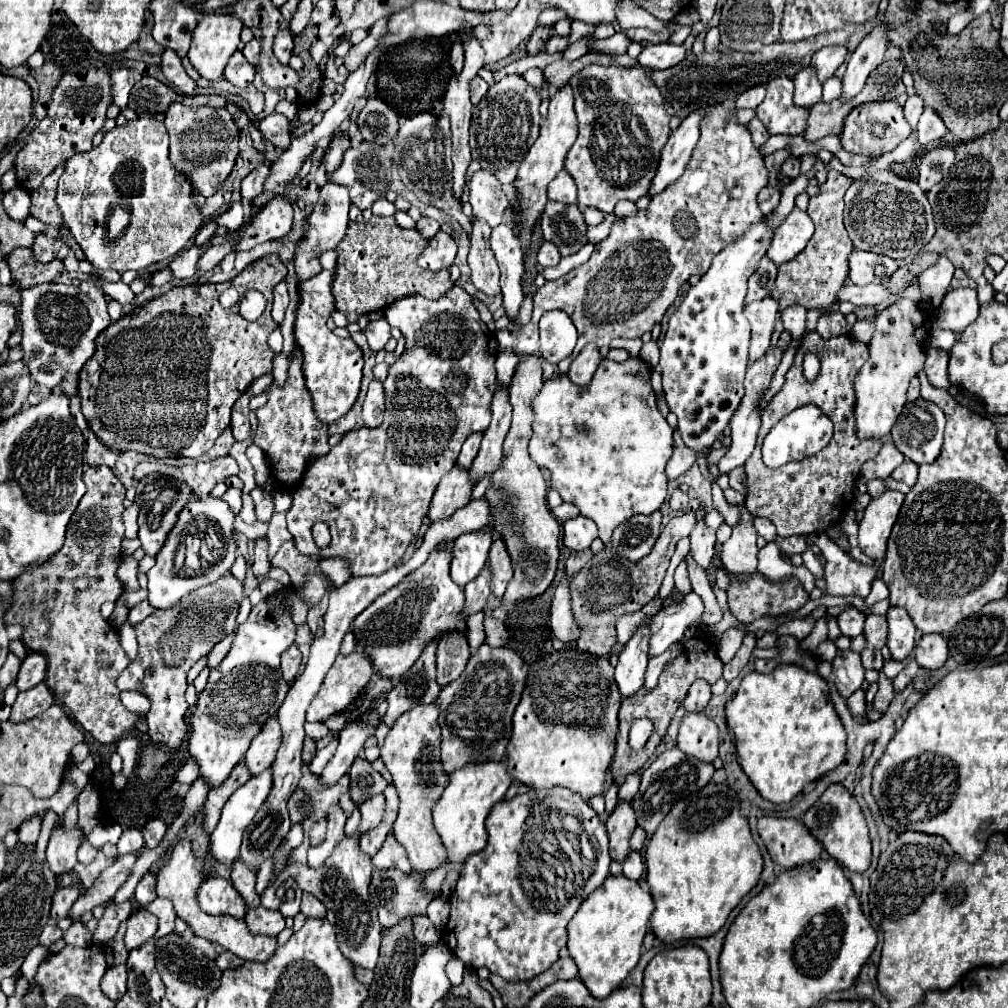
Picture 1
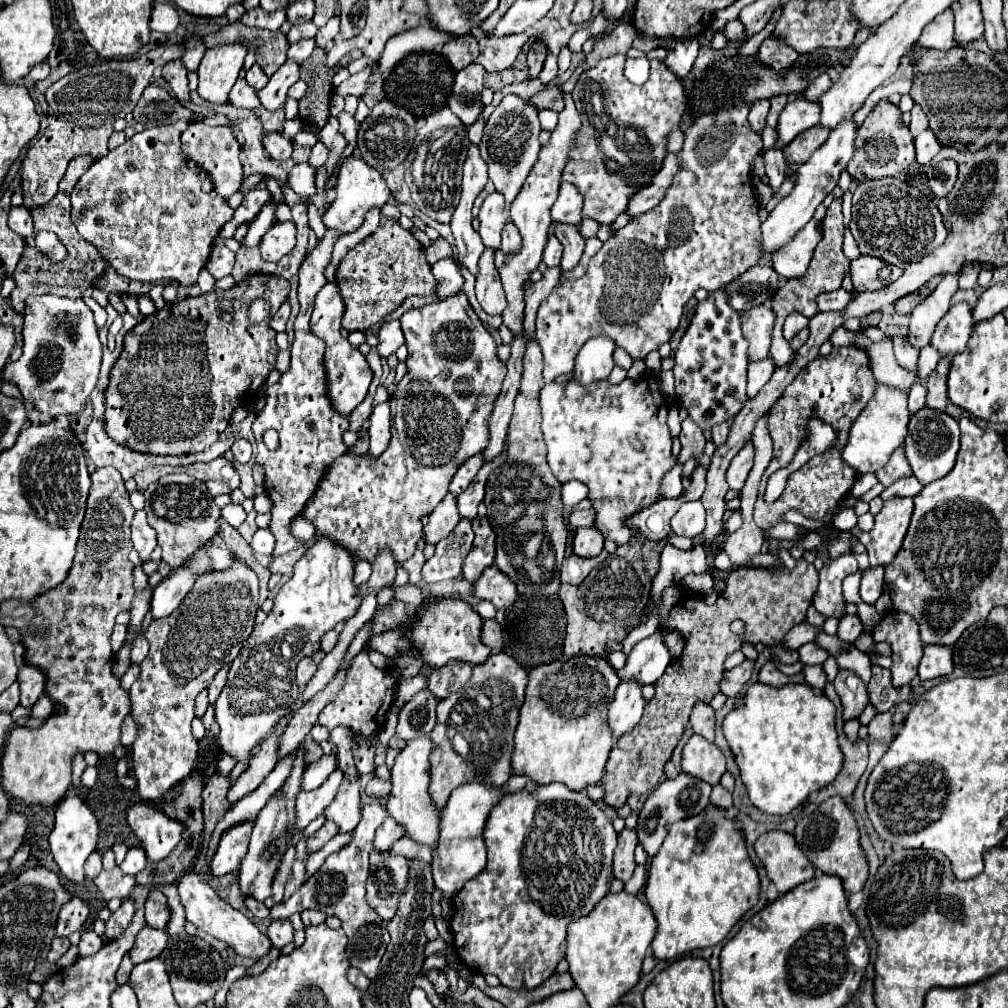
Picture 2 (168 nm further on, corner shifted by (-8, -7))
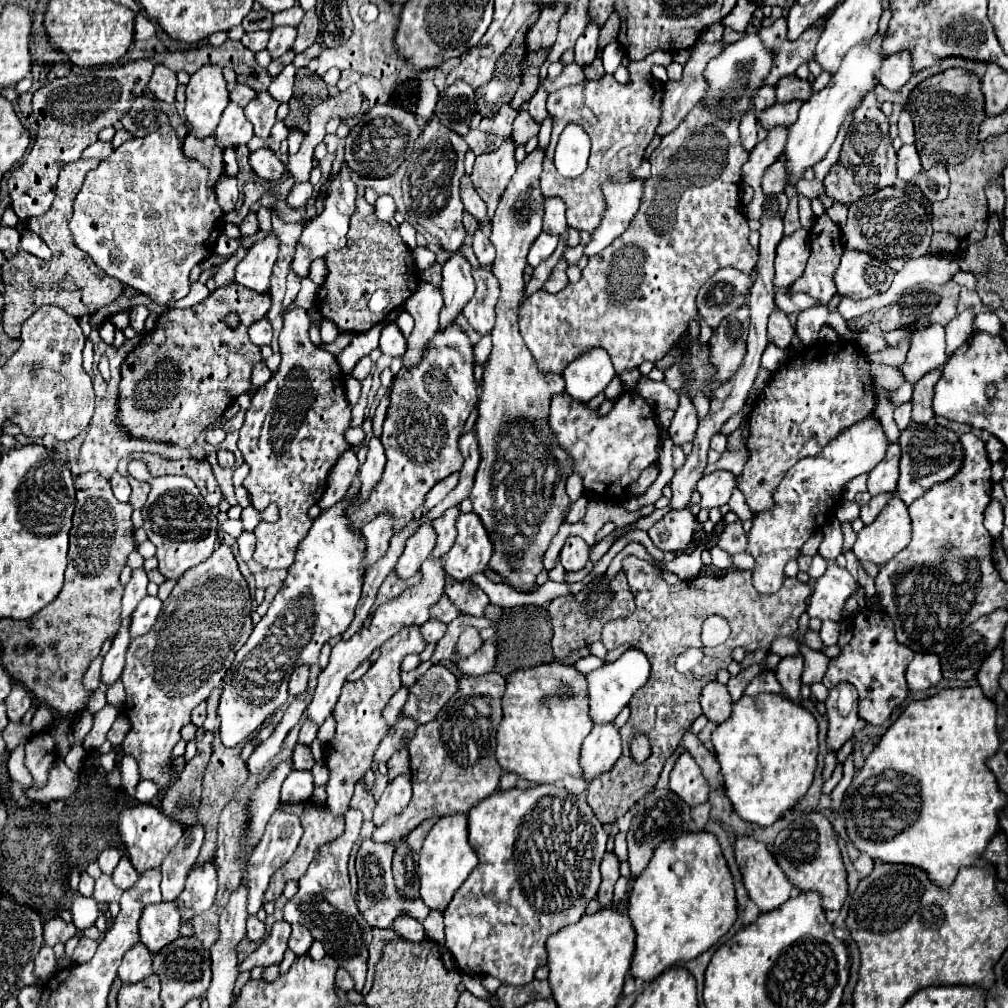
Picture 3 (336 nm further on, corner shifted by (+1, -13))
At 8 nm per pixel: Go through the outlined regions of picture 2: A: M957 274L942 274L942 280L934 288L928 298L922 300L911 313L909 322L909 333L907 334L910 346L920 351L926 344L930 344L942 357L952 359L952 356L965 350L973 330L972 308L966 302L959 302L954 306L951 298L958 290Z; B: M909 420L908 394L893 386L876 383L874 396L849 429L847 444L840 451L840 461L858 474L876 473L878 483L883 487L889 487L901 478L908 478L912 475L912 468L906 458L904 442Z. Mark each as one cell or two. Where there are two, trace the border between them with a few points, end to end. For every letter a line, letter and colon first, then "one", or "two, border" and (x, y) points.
A: two, border (951, 304), (934, 326), (928, 341), (929, 343)
B: two, border (903, 445), (900, 445), (889, 456), (885, 464), (875, 472)

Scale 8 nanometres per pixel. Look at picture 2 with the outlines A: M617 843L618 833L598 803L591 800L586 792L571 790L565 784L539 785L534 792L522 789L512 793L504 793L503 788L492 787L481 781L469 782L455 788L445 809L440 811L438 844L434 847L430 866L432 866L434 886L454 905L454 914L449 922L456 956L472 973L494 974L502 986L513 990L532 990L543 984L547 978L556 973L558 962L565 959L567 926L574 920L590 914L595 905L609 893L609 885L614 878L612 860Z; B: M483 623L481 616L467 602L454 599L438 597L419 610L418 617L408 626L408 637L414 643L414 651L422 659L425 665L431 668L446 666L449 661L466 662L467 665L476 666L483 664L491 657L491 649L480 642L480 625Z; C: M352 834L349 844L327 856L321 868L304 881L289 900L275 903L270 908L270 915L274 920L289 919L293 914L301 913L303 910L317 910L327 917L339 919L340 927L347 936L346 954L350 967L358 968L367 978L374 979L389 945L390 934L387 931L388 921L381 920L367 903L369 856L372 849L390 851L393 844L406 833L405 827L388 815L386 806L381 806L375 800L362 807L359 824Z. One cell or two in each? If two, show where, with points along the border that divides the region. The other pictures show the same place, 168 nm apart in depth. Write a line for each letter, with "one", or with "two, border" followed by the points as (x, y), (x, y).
A: two, border (503, 792), (488, 812), (484, 823), (482, 838), (487, 854), (486, 863), (451, 900)
B: one
C: two, border (388, 815), (375, 830), (373, 838), (374, 848)

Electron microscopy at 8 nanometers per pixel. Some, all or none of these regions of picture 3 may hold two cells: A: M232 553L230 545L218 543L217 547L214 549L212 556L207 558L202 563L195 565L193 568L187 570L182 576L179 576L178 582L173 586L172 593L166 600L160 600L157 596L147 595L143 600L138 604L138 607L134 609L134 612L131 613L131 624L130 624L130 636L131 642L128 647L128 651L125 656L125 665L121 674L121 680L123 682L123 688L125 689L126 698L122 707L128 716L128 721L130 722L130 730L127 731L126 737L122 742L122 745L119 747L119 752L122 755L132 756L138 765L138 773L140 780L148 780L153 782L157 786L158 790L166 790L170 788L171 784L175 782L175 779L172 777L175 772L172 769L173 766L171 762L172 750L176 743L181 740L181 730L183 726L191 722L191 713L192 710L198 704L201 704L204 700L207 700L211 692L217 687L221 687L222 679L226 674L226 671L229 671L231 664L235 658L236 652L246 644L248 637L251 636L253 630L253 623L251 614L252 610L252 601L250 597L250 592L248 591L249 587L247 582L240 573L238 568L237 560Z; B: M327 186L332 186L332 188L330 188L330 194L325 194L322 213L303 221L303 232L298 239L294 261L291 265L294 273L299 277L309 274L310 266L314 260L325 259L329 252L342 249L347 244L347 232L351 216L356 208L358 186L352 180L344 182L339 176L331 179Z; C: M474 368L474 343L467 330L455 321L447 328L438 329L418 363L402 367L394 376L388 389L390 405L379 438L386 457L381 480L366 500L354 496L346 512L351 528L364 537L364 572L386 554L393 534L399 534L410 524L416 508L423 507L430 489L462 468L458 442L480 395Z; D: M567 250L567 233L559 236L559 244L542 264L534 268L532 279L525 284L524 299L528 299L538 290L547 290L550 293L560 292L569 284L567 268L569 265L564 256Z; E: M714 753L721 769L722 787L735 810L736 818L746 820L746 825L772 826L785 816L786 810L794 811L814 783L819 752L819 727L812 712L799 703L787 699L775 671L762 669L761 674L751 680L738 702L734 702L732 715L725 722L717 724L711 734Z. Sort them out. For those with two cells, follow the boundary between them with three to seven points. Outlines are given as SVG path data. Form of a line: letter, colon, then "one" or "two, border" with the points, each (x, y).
A: two, border (163, 601), (159, 614), (151, 628), (144, 634), (137, 635), (131, 639)
B: one
C: two, border (361, 531), (372, 519), (382, 512), (386, 512), (392, 520), (391, 529), (393, 533)
D: two, border (563, 255), (555, 263), (542, 285), (543, 288)
E: two, border (743, 694), (755, 695), (761, 692), (783, 694)

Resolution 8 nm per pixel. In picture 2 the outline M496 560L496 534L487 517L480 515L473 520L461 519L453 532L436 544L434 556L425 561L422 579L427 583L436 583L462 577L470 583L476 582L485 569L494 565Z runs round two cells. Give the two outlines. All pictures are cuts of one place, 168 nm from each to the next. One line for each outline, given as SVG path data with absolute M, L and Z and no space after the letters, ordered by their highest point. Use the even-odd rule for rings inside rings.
M480 515L471 520L474 539L472 548L462 564L462 578L470 583L476 582L485 569L494 565L496 560L496 534L487 517Z
M461 519L453 532L436 544L434 556L425 561L422 579L436 583L462 577L462 564L474 539L471 520Z

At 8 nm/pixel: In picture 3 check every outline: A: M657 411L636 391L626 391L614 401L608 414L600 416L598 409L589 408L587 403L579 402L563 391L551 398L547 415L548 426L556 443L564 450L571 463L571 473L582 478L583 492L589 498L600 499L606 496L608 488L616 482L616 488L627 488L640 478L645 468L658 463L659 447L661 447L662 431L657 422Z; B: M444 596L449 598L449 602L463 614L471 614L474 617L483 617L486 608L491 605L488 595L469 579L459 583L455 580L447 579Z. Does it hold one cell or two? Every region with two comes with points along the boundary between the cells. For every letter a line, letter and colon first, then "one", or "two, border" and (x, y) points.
A: one
B: one

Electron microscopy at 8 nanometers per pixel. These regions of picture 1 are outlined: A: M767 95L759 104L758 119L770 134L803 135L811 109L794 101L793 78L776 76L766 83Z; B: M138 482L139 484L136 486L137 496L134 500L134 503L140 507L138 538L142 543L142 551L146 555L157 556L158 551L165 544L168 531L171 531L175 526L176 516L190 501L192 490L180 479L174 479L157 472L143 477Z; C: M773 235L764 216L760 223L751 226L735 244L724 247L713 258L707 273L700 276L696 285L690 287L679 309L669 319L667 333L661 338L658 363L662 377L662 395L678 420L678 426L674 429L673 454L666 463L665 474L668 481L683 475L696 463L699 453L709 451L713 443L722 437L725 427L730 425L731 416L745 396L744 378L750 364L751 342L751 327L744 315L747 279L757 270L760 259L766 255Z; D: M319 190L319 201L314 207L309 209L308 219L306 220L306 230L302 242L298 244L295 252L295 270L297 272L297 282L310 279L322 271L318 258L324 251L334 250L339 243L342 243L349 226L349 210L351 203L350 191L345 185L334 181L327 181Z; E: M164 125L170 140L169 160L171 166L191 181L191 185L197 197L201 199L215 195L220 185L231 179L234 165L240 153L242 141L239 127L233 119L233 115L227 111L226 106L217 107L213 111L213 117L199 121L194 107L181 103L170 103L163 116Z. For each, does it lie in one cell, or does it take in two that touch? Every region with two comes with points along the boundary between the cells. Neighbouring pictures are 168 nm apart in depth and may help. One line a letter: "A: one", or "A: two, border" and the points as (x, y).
A: one
B: one
C: two, border (677, 428), (682, 441), (695, 456)
D: one
E: one

